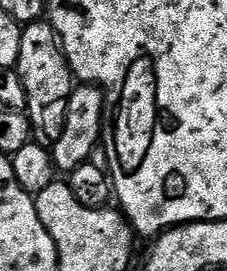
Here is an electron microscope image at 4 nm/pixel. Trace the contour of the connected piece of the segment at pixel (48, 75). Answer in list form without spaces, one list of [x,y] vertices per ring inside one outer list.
[[[49,22],[23,27],[17,70],[26,91],[26,112],[30,117],[33,143],[53,149],[54,144],[60,142],[60,134],[64,134],[66,104],[76,87],[76,77],[70,71],[58,35]]]

